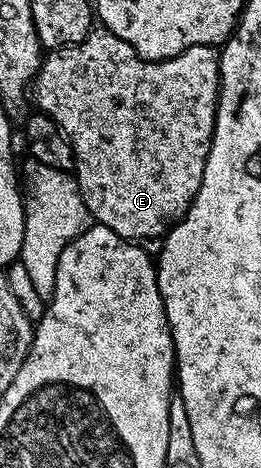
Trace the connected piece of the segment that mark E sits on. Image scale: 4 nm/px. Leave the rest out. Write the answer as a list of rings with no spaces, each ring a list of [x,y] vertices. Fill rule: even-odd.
[[[99,26],[88,32],[87,37],[79,44],[70,44],[64,48],[48,51],[44,55],[43,65],[39,67],[29,92],[33,97],[34,107],[54,118],[57,126],[63,131],[63,135],[67,137],[67,141],[71,143],[71,149],[75,155],[73,175],[85,198],[85,206],[89,206],[92,221],[109,226],[109,230],[113,230],[113,234],[117,234],[123,240],[159,242],[170,228],[187,215],[197,190],[201,190],[201,178],[205,174],[205,162],[209,158],[211,139],[215,129],[215,107],[219,101],[219,52],[212,45],[189,46],[189,50],[177,54],[171,60],[143,60],[135,53],[133,46],[129,46],[129,42],[121,42],[117,34]]]

